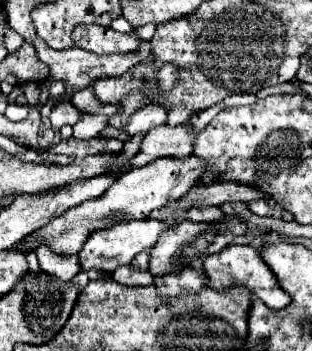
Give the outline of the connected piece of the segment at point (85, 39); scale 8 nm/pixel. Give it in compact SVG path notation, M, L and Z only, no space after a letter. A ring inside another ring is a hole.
M98 24L78 26L72 38L78 48L98 55L128 53L133 51L140 42L134 30L128 34L122 34L112 28L100 28Z

